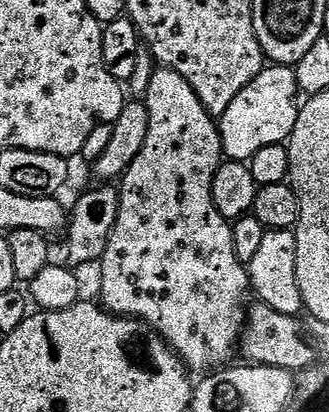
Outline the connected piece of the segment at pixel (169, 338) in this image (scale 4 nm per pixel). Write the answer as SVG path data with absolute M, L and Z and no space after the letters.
M159 66L155 70L145 93L144 102L150 113L148 141L144 141L144 149L140 149L136 161L132 161L132 165L120 180L118 192L120 213L116 217L116 225L108 237L108 249L104 249L100 260L100 268L102 267L102 299L100 298L100 303L112 315L141 319L143 323L146 323L162 336L165 343L178 354L179 359L186 364L191 372L202 371L201 373L206 373L211 369L222 369L233 360L230 358L236 355L236 348L239 346L242 328L246 325L248 314L246 294L250 295L252 288L247 264L242 263L240 257L236 257L236 249L232 249L231 220L226 219L220 213L220 209L216 209L212 197L212 181L216 177L218 168L224 162L219 124L216 122L215 116L206 112L200 97L196 97L196 89L192 89L192 85L188 85L188 81L184 81L184 77L180 77L180 73L176 73L171 67Z

